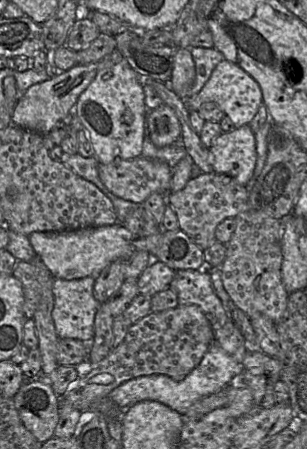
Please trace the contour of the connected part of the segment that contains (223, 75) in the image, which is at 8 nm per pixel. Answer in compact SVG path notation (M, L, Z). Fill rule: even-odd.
M223 60L215 67L209 80L199 93L186 99L189 111L198 111L205 102L216 103L232 120L235 127L239 128L251 123L259 107L263 104L263 95L260 85L250 74L239 65Z

